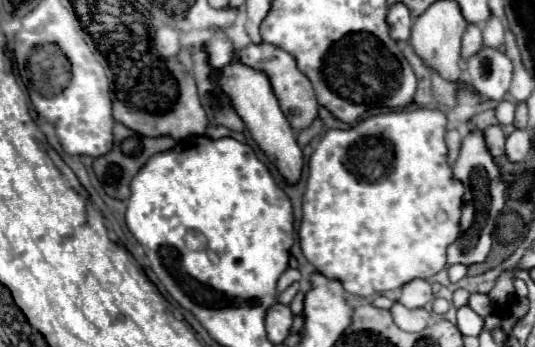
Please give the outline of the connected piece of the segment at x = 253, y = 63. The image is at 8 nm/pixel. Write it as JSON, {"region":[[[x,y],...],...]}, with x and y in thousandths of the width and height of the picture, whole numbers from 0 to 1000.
{"region":[[[486,124],[486,130],[464,130],[449,147],[449,170],[456,170],[456,182],[464,182],[467,193],[486,193],[505,228],[508,228],[508,256],[516,262],[516,280],[523,285],[523,308],[535,331],[535,343],[542,349],[550,378],[561,378],[568,366],[576,366],[591,331],[594,331],[594,291],[583,256],[583,239],[576,233],[576,222],[568,222],[557,193],[553,176],[542,153],[535,153],[531,141],[508,135],[505,124]]]}

